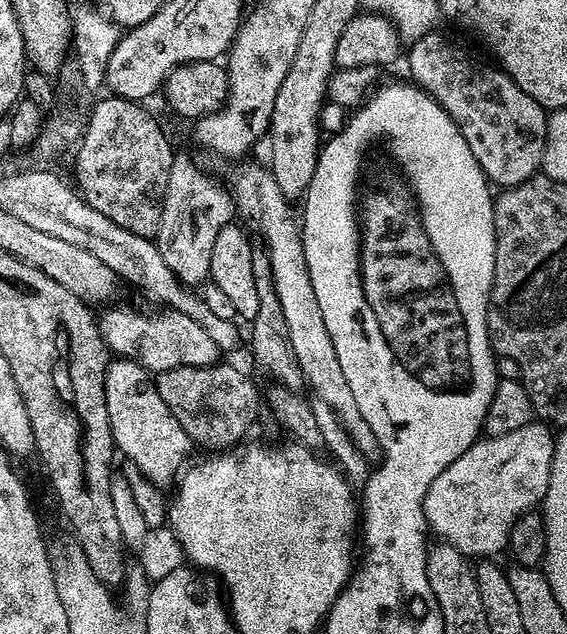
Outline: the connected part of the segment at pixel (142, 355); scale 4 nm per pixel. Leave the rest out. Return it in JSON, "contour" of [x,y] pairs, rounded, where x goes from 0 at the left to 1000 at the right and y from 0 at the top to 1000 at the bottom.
{"contour":[[[249,489],[189,491],[175,502],[180,538],[206,565],[228,565],[265,587],[384,576],[384,554],[372,544],[358,514],[312,489],[277,491],[279,495],[254,495]]]}

